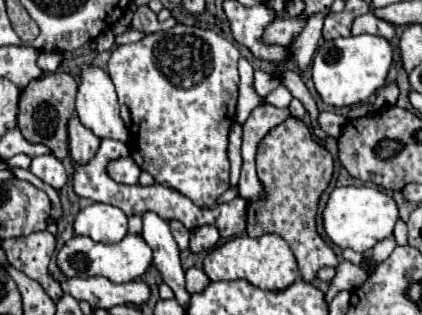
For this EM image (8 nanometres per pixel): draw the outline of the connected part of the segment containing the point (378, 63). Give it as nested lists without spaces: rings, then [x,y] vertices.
[[[359,34],[323,42],[311,66],[315,88],[323,98],[323,102],[331,106],[339,108],[339,106],[353,106],[359,102],[363,104],[385,84],[391,66],[391,56],[393,46],[385,38],[373,34]]]

